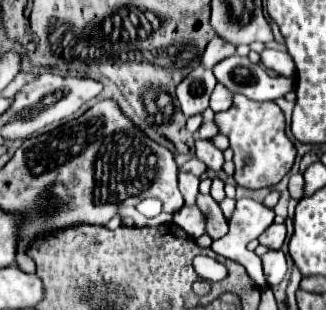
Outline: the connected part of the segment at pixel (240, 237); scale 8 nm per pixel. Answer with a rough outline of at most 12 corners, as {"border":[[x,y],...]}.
{"border":[[240,198],[230,232],[212,244],[242,264],[259,288],[268,288],[262,261],[248,242],[274,222],[274,210]]}

